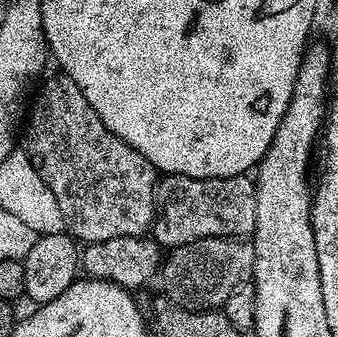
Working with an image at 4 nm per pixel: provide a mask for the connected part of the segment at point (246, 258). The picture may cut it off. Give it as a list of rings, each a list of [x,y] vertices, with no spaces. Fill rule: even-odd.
[[[239,238],[194,240],[167,251],[162,262],[163,293],[185,310],[220,310],[237,293],[235,290],[251,279],[253,268],[254,248],[251,241]]]

